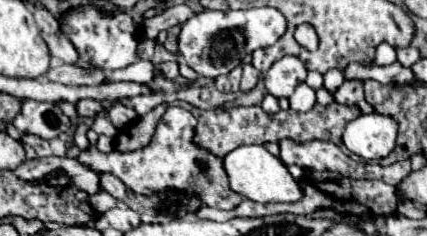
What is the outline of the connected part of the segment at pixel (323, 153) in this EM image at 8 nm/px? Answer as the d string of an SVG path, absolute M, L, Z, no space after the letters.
M281 139L279 141L279 159L285 165L299 165L301 169L315 169L315 171L335 171L341 177L351 177L351 179L379 179L391 185L397 185L403 177L409 175L411 165L409 161L397 161L389 167L383 167L379 163L365 163L365 161L351 161L335 143L331 141L311 141L311 143L295 143L291 139Z

